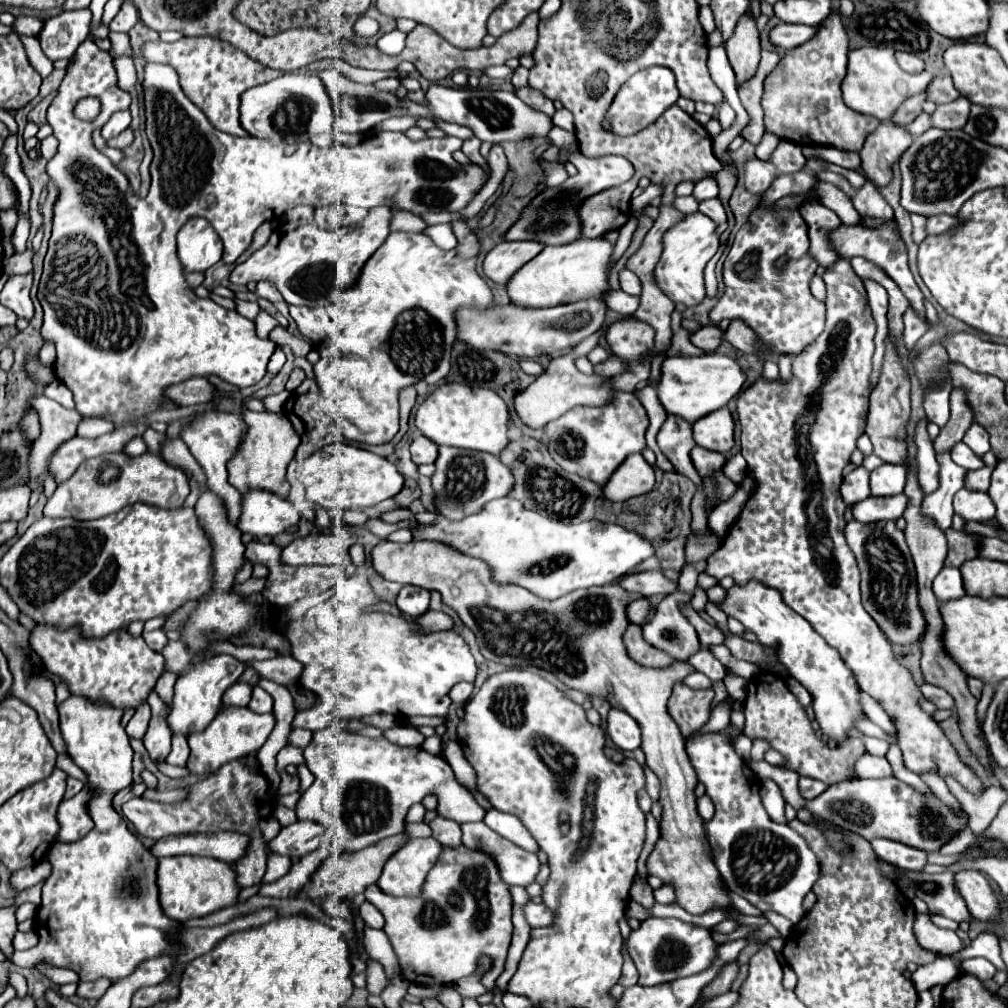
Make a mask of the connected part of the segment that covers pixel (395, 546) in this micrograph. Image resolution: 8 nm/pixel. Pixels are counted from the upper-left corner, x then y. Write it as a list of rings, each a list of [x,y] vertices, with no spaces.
[[[382,541],[372,551],[374,569],[388,581],[398,581],[402,585],[416,585],[424,587],[428,591],[438,591],[442,595],[442,601],[452,607],[460,621],[472,629],[472,633],[478,639],[480,653],[494,663],[502,663],[508,667],[538,667],[554,673],[566,687],[582,691],[588,697],[606,699],[612,709],[620,709],[630,713],[636,723],[642,729],[642,751],[646,755],[646,765],[656,773],[660,779],[660,797],[658,803],[662,805],[662,819],[660,819],[660,839],[656,841],[654,851],[648,857],[648,873],[660,877],[666,885],[674,887],[676,903],[686,909],[692,915],[702,915],[712,909],[722,911],[734,911],[732,899],[728,895],[728,887],[720,873],[714,867],[712,861],[712,847],[708,845],[706,833],[704,833],[704,819],[700,817],[696,809],[696,773],[688,761],[688,755],[684,751],[684,737],[680,729],[674,725],[674,719],[668,715],[666,703],[672,693],[672,685],[680,679],[684,679],[688,673],[694,671],[690,663],[674,661],[666,669],[654,669],[644,667],[628,657],[624,651],[622,635],[628,627],[628,619],[624,615],[624,605],[628,605],[634,599],[640,599],[636,593],[628,593],[618,585],[604,585],[604,587],[590,587],[590,589],[576,589],[564,597],[558,599],[544,599],[536,597],[530,589],[522,589],[520,585],[508,585],[492,581],[492,569],[484,565],[484,561],[468,557],[464,553],[458,553],[456,549],[442,545],[438,541],[410,541],[410,543],[392,543]]]

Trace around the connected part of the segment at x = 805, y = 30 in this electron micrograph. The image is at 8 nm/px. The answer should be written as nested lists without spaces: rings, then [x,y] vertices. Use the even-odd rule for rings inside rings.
[[[778,23],[776,27],[770,29],[768,39],[772,45],[776,45],[780,51],[788,51],[792,47],[798,47],[812,39],[816,33],[816,27],[808,25],[790,25],[790,23]]]

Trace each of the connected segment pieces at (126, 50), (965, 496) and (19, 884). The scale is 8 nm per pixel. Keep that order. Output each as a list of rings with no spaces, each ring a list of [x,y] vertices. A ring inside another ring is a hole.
[[[110,33],[110,39],[112,39],[112,55],[114,57],[134,57],[134,51],[130,47],[130,39],[128,39],[128,33]]]
[[[960,489],[954,497],[954,511],[956,515],[968,519],[968,521],[986,521],[992,519],[996,509],[992,499],[988,497],[988,493],[982,491],[968,491],[968,489]]]
[[[41,861],[40,863],[20,869],[13,872],[10,882],[14,889],[19,893],[28,887],[32,887],[40,881],[44,881],[51,873],[51,865],[48,861]]]

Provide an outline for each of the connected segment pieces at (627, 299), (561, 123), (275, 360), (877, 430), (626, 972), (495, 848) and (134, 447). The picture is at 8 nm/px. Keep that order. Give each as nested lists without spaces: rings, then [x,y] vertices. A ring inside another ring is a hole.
[[[608,291],[608,293],[604,293],[604,301],[606,301],[606,305],[608,305],[612,311],[616,311],[616,313],[634,315],[636,309],[638,309],[640,297],[628,295],[628,293],[624,293],[624,291]]]
[[[568,109],[556,111],[554,117],[552,117],[552,121],[554,121],[554,125],[558,125],[558,127],[562,127],[566,131],[574,131],[574,119],[572,119],[572,113]]]
[[[276,347],[276,351],[274,351],[274,357],[270,359],[270,363],[268,363],[268,371],[272,373],[272,375],[276,375],[280,369],[282,369],[282,365],[286,363],[286,357],[284,357],[284,353],[282,353],[282,349],[280,347]]]
[[[890,335],[884,339],[886,353],[880,371],[880,379],[870,393],[870,415],[866,433],[874,445],[874,455],[890,464],[904,463],[908,455],[907,444],[904,443],[904,427],[910,417],[910,381],[904,381],[904,369],[900,369],[900,353],[896,353],[896,343]]]
[[[622,948],[622,956],[624,964],[618,984],[622,985],[624,988],[629,988],[637,984],[639,973],[634,965],[634,962],[632,961],[632,958],[625,948]]]
[[[484,821],[464,823],[460,827],[462,845],[468,849],[482,849],[482,853],[488,853],[496,861],[502,881],[520,887],[526,887],[534,881],[540,867],[540,861],[534,853],[516,847],[514,843],[492,831]]]
[[[136,437],[136,439],[132,439],[132,441],[124,447],[124,453],[126,453],[128,457],[138,457],[138,455],[146,453],[146,443],[142,441],[142,437]]]

